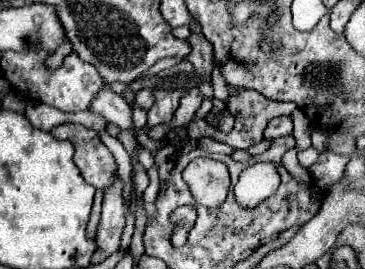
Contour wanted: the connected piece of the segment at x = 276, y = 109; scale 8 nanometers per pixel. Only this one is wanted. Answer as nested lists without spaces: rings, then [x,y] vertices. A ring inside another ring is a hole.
[[[241,88],[239,92],[229,94],[229,98],[227,98],[227,108],[229,108],[229,112],[235,116],[235,128],[233,128],[231,132],[227,132],[227,134],[225,134],[225,132],[218,132],[218,130],[214,130],[208,125],[204,119],[201,119],[186,126],[189,136],[195,140],[199,140],[200,137],[213,137],[215,140],[227,142],[227,144],[233,146],[233,148],[249,148],[249,146],[253,146],[253,144],[257,144],[257,142],[263,140],[263,130],[265,130],[265,126],[267,126],[267,122],[269,122],[271,118],[275,118],[275,116],[279,116],[279,114],[287,114],[287,116],[289,116],[289,114],[297,108],[297,104],[293,104],[293,102],[273,102],[273,100],[269,100],[269,98],[263,98],[263,96],[261,96],[259,92],[255,92],[255,90]]]

